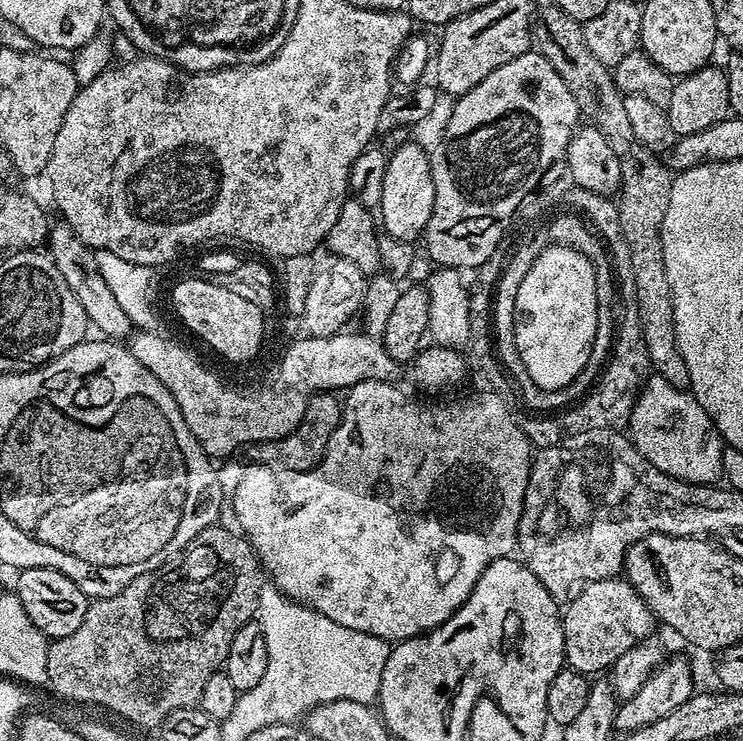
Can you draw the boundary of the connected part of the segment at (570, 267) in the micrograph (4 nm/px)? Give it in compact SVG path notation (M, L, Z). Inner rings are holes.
M549 243L538 254L534 266L526 270L526 278L522 278L518 286L518 298L514 298L514 340L530 378L542 390L548 391L558 391L574 382L590 358L597 326L598 294L594 266L578 250L565 244Z

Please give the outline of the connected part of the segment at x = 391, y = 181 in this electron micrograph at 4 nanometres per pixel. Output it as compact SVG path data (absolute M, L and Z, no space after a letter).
M409 142L390 153L386 166L386 182L382 182L382 202L378 209L378 220L383 231L400 241L416 242L424 235L424 227L430 222L430 214L434 210L434 178L432 177L432 161L429 153L422 146Z

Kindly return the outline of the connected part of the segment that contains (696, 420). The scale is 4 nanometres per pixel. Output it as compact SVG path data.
M655 374L649 376L647 382L644 383L644 389L640 391L634 402L634 410L628 419L627 431L630 433L632 443L648 459L648 463L658 466L658 470L664 476L673 476L691 484L715 485L721 479L722 454L726 445L719 430L714 426L710 414L702 410L702 406L691 391L675 388L670 382L666 382L666 378Z

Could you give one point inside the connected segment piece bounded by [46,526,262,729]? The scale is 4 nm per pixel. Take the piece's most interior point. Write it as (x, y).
(142, 653)

